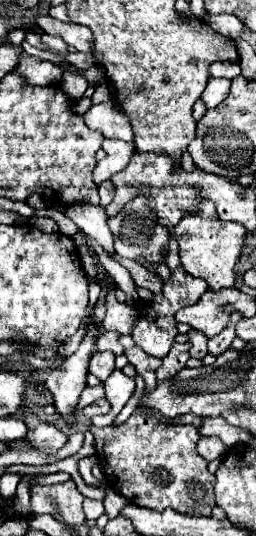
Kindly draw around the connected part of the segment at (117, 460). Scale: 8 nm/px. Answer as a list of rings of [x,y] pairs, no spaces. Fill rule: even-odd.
[[[133,412],[129,420],[119,426],[105,426],[105,428],[89,426],[89,432],[95,436],[95,450],[97,450],[95,454],[105,472],[107,484],[115,492],[123,494],[129,502],[159,512],[165,508],[173,508],[177,512],[195,516],[211,514],[211,508],[215,506],[215,494],[213,494],[215,476],[207,470],[207,460],[203,460],[195,450],[201,436],[193,424],[167,424],[157,420],[155,416]]]

